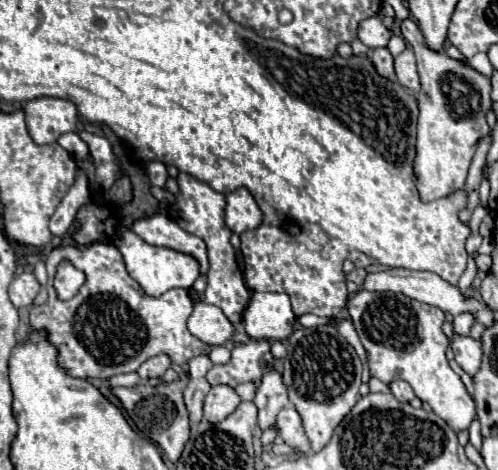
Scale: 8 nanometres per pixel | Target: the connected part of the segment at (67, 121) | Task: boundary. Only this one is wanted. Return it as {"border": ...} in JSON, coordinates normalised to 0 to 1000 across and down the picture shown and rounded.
{"border":[[[76,206],[48,223],[52,266],[76,309],[108,304],[124,283],[149,279],[157,262],[157,232],[137,211]]]}

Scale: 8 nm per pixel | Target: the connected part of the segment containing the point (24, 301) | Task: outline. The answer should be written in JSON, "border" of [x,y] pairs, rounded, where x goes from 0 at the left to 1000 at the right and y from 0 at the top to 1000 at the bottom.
{"border":[[[56,577],[36,581],[36,585],[28,589],[28,598],[20,602],[20,615],[16,615],[20,640],[24,640],[24,649],[28,649],[32,657],[40,657],[40,653],[60,653],[64,640],[68,640],[68,632],[76,628],[76,619],[80,619],[80,602],[76,602],[72,589],[68,589],[64,581],[56,581]]]}

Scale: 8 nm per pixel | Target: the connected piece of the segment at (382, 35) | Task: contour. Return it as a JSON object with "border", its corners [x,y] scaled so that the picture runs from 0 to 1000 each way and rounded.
{"border":[[[739,36],[731,40],[723,53],[719,53],[719,83],[743,100],[743,104],[755,104],[755,100],[775,100],[779,96],[779,83],[783,83],[783,66],[767,53],[763,36]]]}

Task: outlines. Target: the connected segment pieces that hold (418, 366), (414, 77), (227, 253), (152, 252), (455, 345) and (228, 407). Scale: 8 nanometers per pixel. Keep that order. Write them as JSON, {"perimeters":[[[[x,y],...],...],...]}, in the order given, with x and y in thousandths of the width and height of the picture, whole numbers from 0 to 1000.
{"perimeters":[[[[719,619],[699,636],[699,666],[731,743],[739,747],[747,802],[771,815],[787,815],[795,806],[819,811],[835,845],[859,857],[912,917],[940,913],[944,896],[956,887],[956,870],[932,815],[896,768],[900,717],[888,704],[896,683],[888,657],[827,640],[807,623]]],[[[811,104],[795,126],[791,126],[791,147],[799,172],[819,189],[819,194],[839,194],[843,189],[843,168],[835,151],[835,126],[827,104]]],[[[361,368],[357,372],[357,394],[361,394],[361,415],[353,419],[353,436],[349,436],[349,462],[357,470],[357,479],[410,509],[414,526],[418,526],[418,551],[422,551],[422,572],[418,572],[418,611],[410,619],[410,636],[422,649],[442,653],[454,674],[466,674],[466,687],[478,687],[486,679],[486,666],[498,649],[502,636],[502,615],[490,606],[490,589],[478,572],[474,560],[474,534],[462,521],[462,487],[450,487],[450,436],[454,436],[454,419],[438,406],[430,406],[422,394],[382,377],[378,368]]],[[[249,491],[241,500],[241,509],[233,513],[233,521],[241,526],[241,534],[249,543],[253,572],[261,581],[261,589],[273,594],[281,602],[281,611],[305,632],[321,632],[325,623],[333,623],[337,615],[349,615],[349,611],[382,615],[402,585],[402,560],[386,543],[349,534],[337,526],[297,521],[293,513],[273,504],[273,496],[265,496],[265,491]]],[[[912,709],[908,721],[908,747],[912,747],[912,764],[916,772],[940,794],[940,798],[952,798],[964,781],[964,764],[968,764],[968,734],[964,726],[948,721],[948,717],[932,717],[932,713],[920,713]]],[[[434,819],[422,828],[410,853],[410,891],[422,900],[450,896],[482,862],[482,840],[458,819]]]]}

